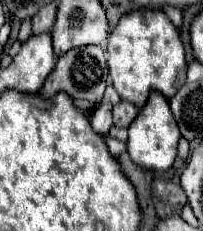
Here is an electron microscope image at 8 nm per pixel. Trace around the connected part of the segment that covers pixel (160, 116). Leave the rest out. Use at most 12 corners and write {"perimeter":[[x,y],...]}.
{"perimeter":[[152,91],[128,127],[134,163],[166,171],[180,131],[168,99]]}

